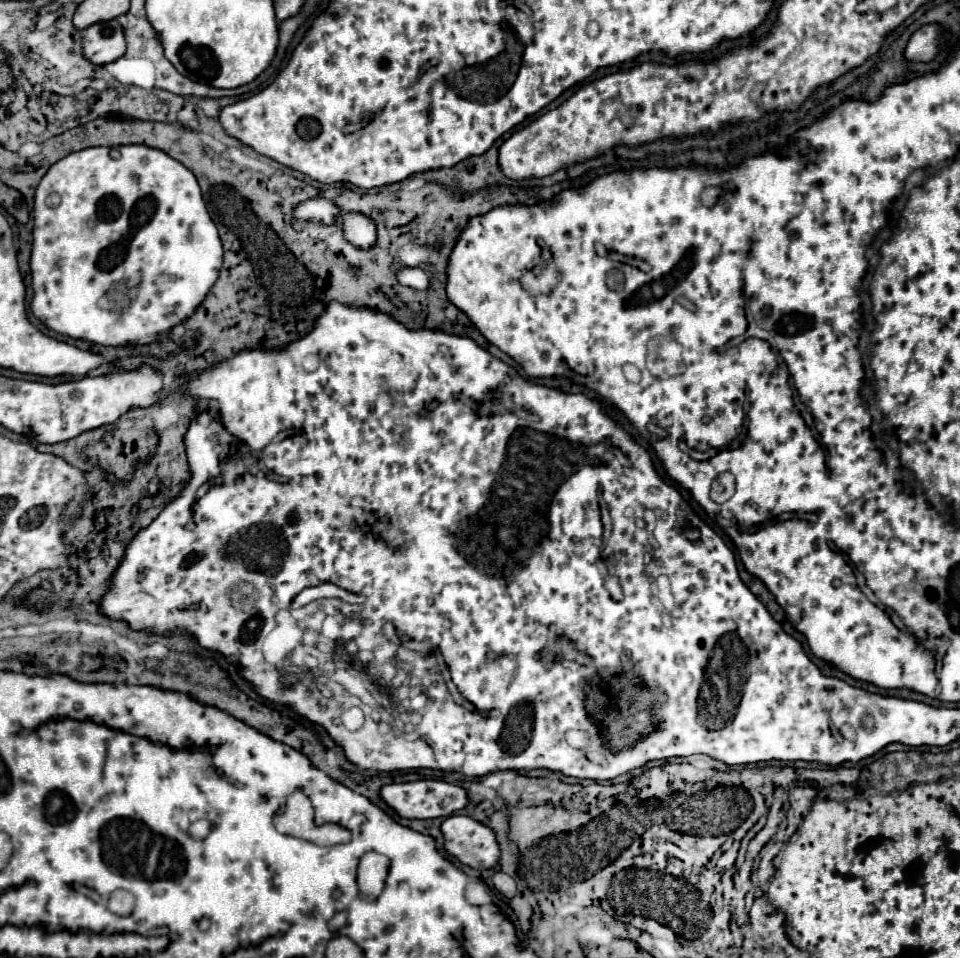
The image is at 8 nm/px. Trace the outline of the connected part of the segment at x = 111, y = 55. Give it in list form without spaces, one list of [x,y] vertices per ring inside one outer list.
[[[118,19],[106,21],[106,23],[96,23],[88,29],[82,31],[84,39],[84,55],[94,63],[94,65],[106,65],[116,59],[120,59],[126,51],[124,43],[124,31]]]

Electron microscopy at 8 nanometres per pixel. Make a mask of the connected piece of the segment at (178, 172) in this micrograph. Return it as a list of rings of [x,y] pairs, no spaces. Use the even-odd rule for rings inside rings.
[[[120,145],[120,147],[90,147],[82,149],[78,153],[70,153],[68,157],[54,163],[48,173],[42,177],[40,185],[36,187],[34,197],[34,243],[32,243],[32,287],[34,287],[34,299],[32,299],[32,313],[36,319],[40,319],[48,329],[74,337],[74,339],[86,339],[100,345],[126,345],[126,343],[150,343],[156,337],[170,331],[174,325],[178,325],[182,319],[194,313],[194,309],[202,303],[214,281],[218,279],[218,271],[222,267],[222,243],[218,237],[218,229],[212,223],[210,215],[204,203],[200,185],[190,169],[186,169],[182,163],[172,159],[168,153],[160,149],[152,149],[146,145]],[[50,193],[60,195],[58,207],[48,207],[46,197]]]

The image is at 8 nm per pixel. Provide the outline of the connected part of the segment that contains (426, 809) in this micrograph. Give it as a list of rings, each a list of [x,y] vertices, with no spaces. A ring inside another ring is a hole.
[[[410,781],[410,783],[394,783],[384,785],[380,789],[382,801],[394,809],[404,819],[434,819],[434,817],[448,817],[454,811],[464,809],[466,805],[466,791],[462,787],[450,785],[446,781]]]

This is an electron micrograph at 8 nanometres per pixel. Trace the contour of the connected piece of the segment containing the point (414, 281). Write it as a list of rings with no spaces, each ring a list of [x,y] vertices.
[[[402,267],[396,271],[396,279],[400,285],[412,287],[412,289],[426,289],[426,273],[420,267]]]

